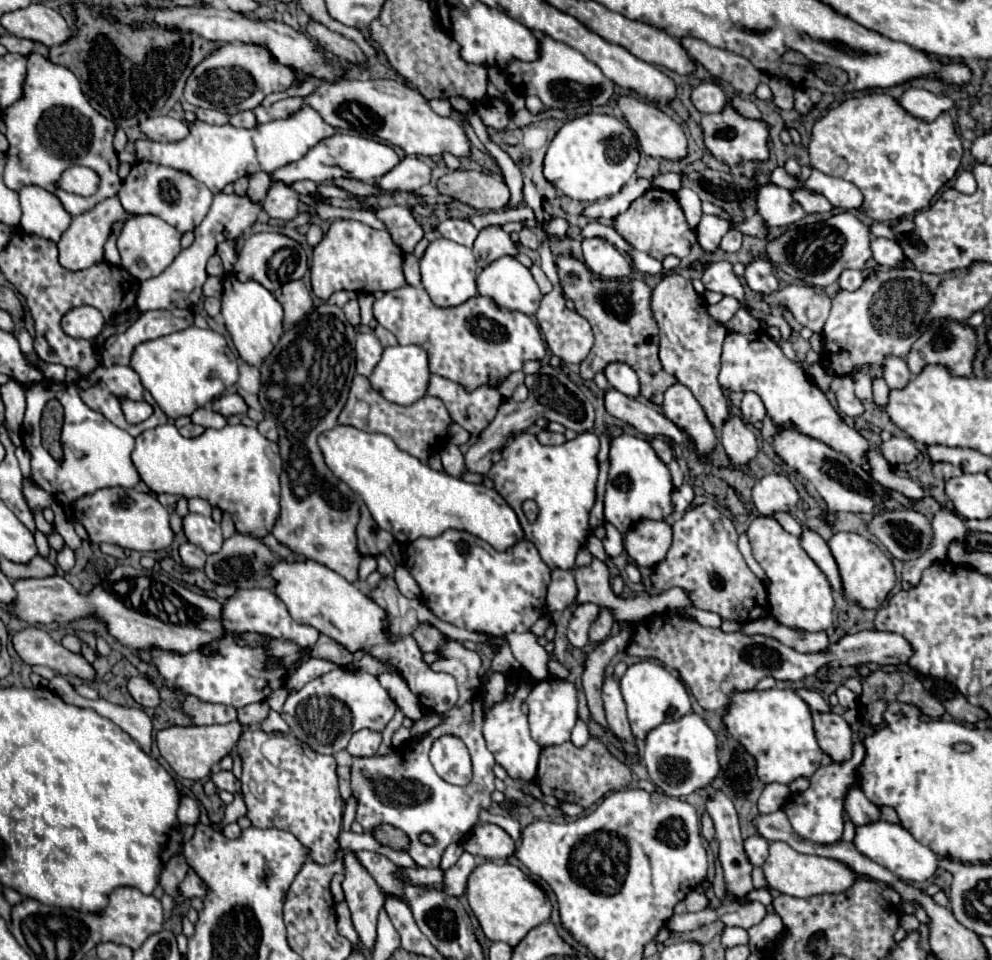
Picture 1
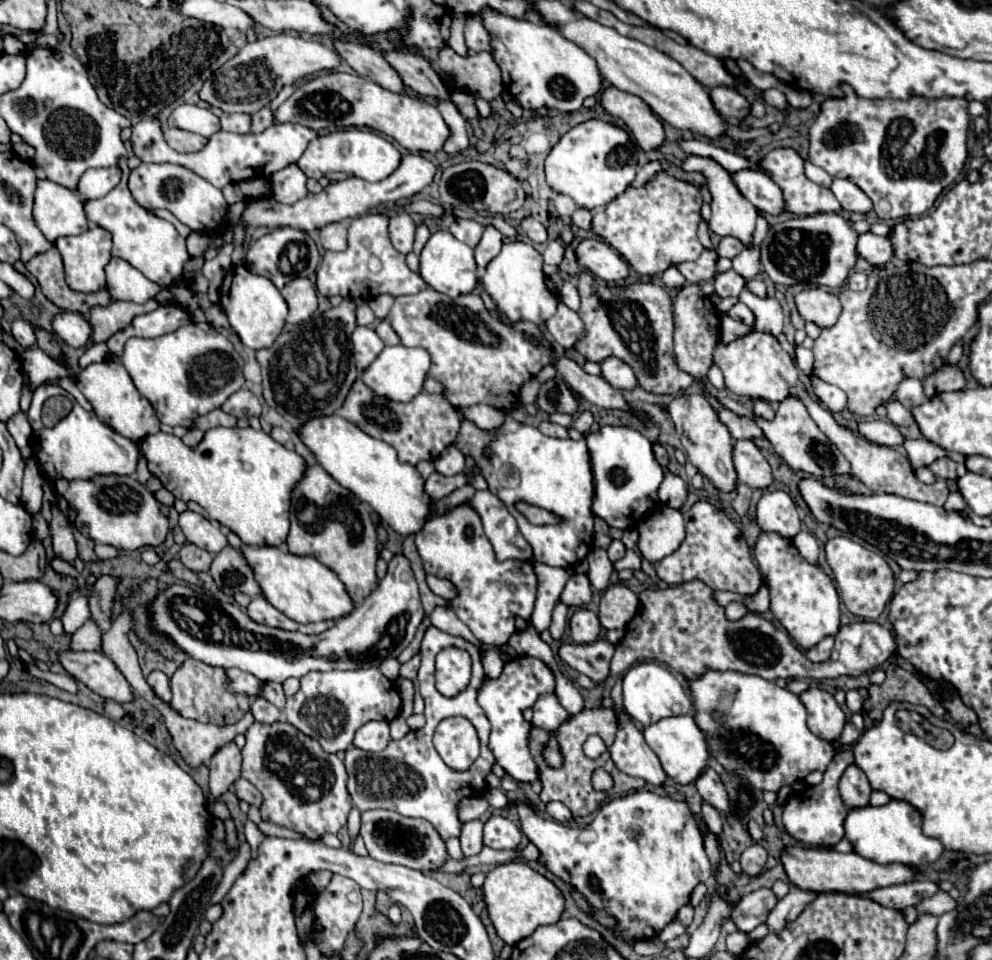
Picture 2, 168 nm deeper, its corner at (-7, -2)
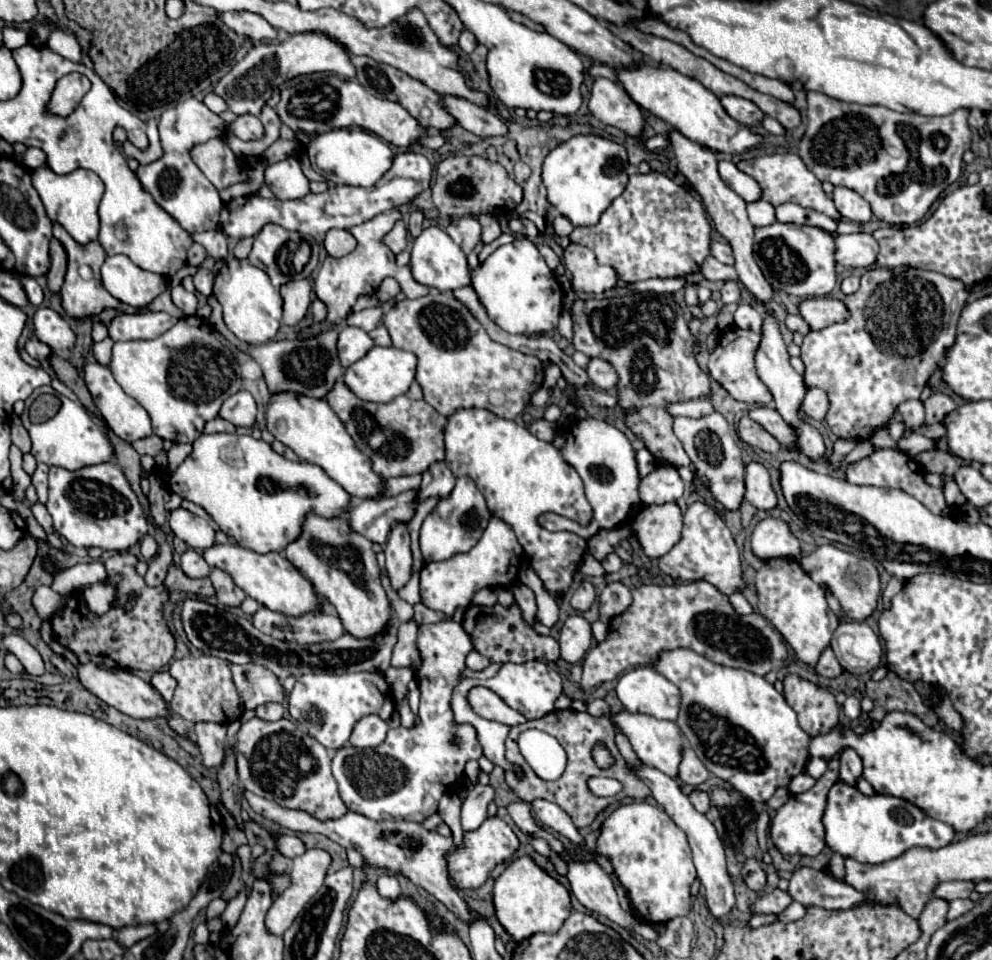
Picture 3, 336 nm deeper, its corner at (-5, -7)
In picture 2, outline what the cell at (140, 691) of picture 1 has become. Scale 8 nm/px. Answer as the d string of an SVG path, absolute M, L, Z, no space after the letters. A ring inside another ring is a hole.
M153 670L153 672L147 676L147 682L149 682L149 686L155 690L155 694L157 694L161 700L165 700L165 702L169 702L169 700L171 700L169 678L167 678L163 672Z

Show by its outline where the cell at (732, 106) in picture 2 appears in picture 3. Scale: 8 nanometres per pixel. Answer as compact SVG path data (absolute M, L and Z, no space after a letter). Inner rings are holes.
M725 95L725 97L721 97L721 105L737 123L743 123L747 127L759 125L761 119L763 119L763 111L755 103L747 101L743 97Z

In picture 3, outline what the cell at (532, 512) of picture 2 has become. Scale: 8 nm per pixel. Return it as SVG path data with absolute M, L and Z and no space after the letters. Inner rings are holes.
M591 417L577 419L577 421L569 423L567 427L561 427L557 431L557 435L567 439L567 445L561 449L563 459L567 459L567 463L571 463L577 469L577 473L581 475L581 479L585 483L587 501L593 507L593 519L589 521L589 525L579 525L577 521L571 521L567 517L561 517L555 513L545 513L539 517L539 525L549 531L571 531L583 539L589 539L595 533L599 533L601 529L615 529L617 525L627 523L633 513L631 509L641 505L641 499L639 499L641 477L639 477L635 449L631 445L631 441L615 425L597 421Z

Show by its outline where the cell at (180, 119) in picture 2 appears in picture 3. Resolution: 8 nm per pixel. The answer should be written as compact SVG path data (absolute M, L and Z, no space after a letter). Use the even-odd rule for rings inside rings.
M187 99L161 115L159 135L161 135L161 145L165 155L159 161L153 161L149 165L139 165L135 173L143 189L155 199L155 203L189 233L217 229L219 213L223 209L223 201L215 185L191 161L189 147L193 147L195 143L205 143L211 137L221 137L225 135L225 129L227 123L219 115L211 113L201 101Z

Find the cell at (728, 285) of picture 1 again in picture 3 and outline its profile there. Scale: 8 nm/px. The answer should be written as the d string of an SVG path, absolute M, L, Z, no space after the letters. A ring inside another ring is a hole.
M725 281L725 285L721 287L721 301L723 303L739 301L739 285L735 281Z

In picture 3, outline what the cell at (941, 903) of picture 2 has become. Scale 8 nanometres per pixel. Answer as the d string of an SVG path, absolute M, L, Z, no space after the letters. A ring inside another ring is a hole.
M955 899L955 901L951 901L951 903L949 903L947 919L949 919L949 921L951 921L951 919L957 919L959 915L967 913L971 907L973 907L973 903L971 903L969 899Z

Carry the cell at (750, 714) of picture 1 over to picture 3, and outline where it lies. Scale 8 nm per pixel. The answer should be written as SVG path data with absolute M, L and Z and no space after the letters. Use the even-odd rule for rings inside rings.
M687 649L665 651L655 663L655 669L671 677L671 683L679 687L681 711L677 723L687 745L699 755L685 747L679 767L679 779L683 783L705 783L707 767L715 777L731 783L747 799L763 803L775 789L787 787L795 775L805 771L811 737L799 727L797 713L785 697L763 677L751 671L715 665Z

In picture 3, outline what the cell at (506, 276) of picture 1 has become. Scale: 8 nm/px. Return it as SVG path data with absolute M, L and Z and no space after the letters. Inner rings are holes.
M515 239L509 245L501 245L471 277L479 301L487 307L487 315L507 333L539 335L557 327L563 309L563 291L555 273L529 239Z

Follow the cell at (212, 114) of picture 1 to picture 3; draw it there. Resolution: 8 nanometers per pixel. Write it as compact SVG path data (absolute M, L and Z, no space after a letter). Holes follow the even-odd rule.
M239 115L233 123L227 125L227 135L235 135L241 141L261 139L263 137L263 125L255 115Z

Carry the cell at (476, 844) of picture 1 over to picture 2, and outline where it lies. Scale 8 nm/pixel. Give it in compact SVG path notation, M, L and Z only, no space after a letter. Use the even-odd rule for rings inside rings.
M491 816L483 828L483 844L497 850L515 850L521 842L521 830L505 816Z

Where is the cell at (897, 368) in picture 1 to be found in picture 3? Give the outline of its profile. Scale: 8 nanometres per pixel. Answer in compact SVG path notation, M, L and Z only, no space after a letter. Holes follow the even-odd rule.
M909 399L909 401L903 401L899 405L899 411L903 415L903 421L909 425L909 427L919 427L923 423L923 417L925 417L925 409L923 409L923 403L919 399Z

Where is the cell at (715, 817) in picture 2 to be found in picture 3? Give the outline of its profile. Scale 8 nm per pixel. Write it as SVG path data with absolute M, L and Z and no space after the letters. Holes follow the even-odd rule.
M695 791L689 795L689 799L699 813L707 813L711 809L711 801L709 801L709 795L705 791Z

